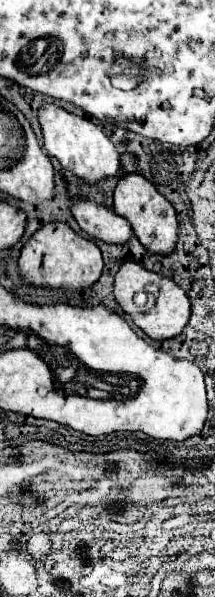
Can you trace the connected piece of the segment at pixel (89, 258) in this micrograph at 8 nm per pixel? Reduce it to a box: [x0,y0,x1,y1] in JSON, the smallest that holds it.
[19,223,103,289]

